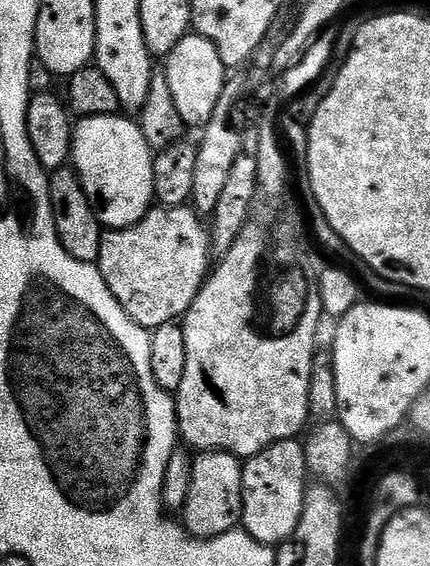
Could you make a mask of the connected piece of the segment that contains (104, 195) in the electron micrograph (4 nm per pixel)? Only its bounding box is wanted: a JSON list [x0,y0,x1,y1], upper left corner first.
[70,113,156,230]

